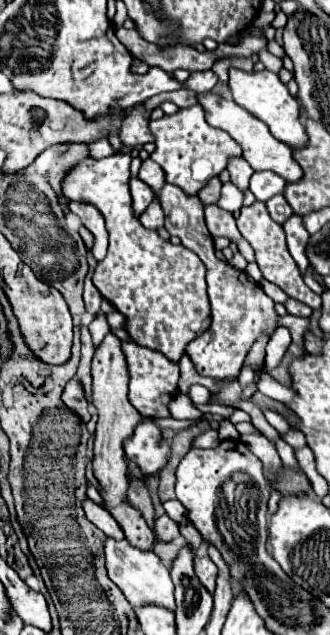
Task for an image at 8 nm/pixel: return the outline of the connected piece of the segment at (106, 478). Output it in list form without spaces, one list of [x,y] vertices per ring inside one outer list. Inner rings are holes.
[[[106,334],[102,346],[96,350],[92,360],[92,404],[98,410],[98,424],[94,432],[94,476],[100,484],[100,496],[104,500],[104,508],[114,516],[118,526],[122,528],[126,540],[140,548],[150,550],[154,542],[152,528],[146,524],[142,514],[130,506],[126,498],[128,490],[128,462],[122,450],[122,442],[128,438],[128,434],[134,432],[136,424],[148,420],[148,417],[140,416],[136,408],[128,400],[128,370],[126,370],[126,358],[120,350],[120,340],[114,334]]]

